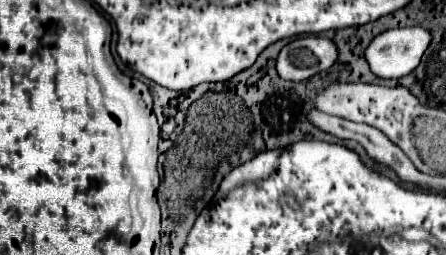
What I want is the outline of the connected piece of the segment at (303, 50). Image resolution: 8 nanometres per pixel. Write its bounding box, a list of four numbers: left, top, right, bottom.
[276,36,336,82]

